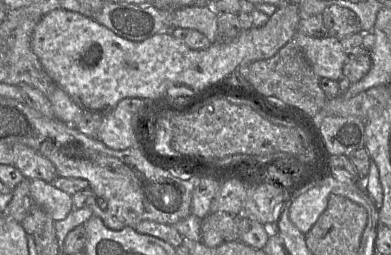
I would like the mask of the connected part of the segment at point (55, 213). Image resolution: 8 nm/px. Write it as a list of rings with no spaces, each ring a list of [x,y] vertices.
[[[31,180],[30,193],[35,204],[54,221],[64,220],[74,208],[71,195],[44,180]]]

